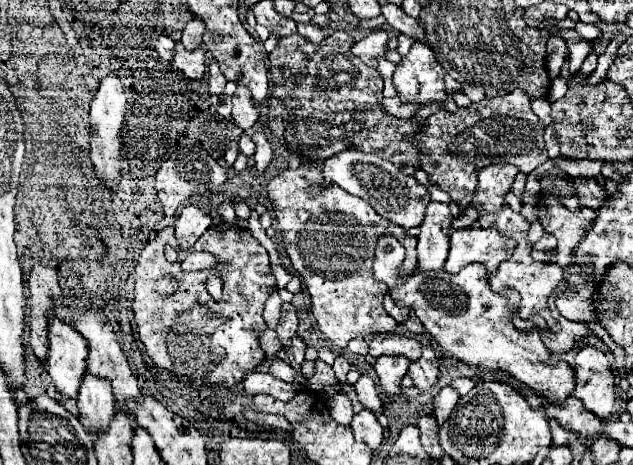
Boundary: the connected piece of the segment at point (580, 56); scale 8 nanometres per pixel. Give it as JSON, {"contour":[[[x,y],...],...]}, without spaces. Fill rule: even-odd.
{"contour":[[[553,30],[555,36],[563,38],[569,48],[569,71],[571,75],[579,70],[583,60],[593,52],[593,44],[585,38],[581,38],[575,30]]]}

